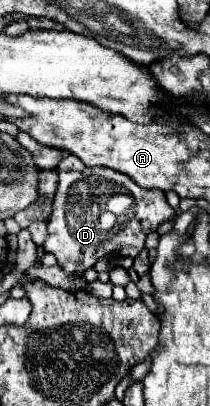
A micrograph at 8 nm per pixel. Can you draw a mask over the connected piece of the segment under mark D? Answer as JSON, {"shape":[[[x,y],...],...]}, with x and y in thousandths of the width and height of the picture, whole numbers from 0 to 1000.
{"shape":[[[319,379],[271,409],[271,424],[281,463],[205,611],[252,626],[281,655],[329,675],[395,675],[490,631],[643,635],[681,616],[690,581],[833,532],[776,473],[662,463],[614,433],[529,414],[424,414],[348,379]]]}

